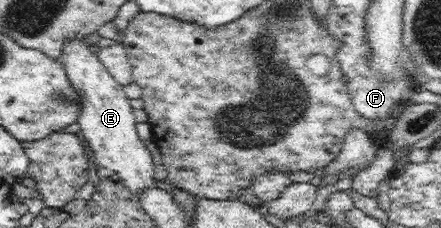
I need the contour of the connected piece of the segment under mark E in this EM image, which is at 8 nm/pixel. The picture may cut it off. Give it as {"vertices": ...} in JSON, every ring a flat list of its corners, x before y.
{"vertices":[[85,39,67,40,60,62,64,65,69,82,80,96,80,111,77,117,82,136,89,142,95,163,103,168,115,171,127,190,141,198,146,188,155,182,155,165,145,143,137,135,135,115,129,104,130,99,105,66,99,61]]}

